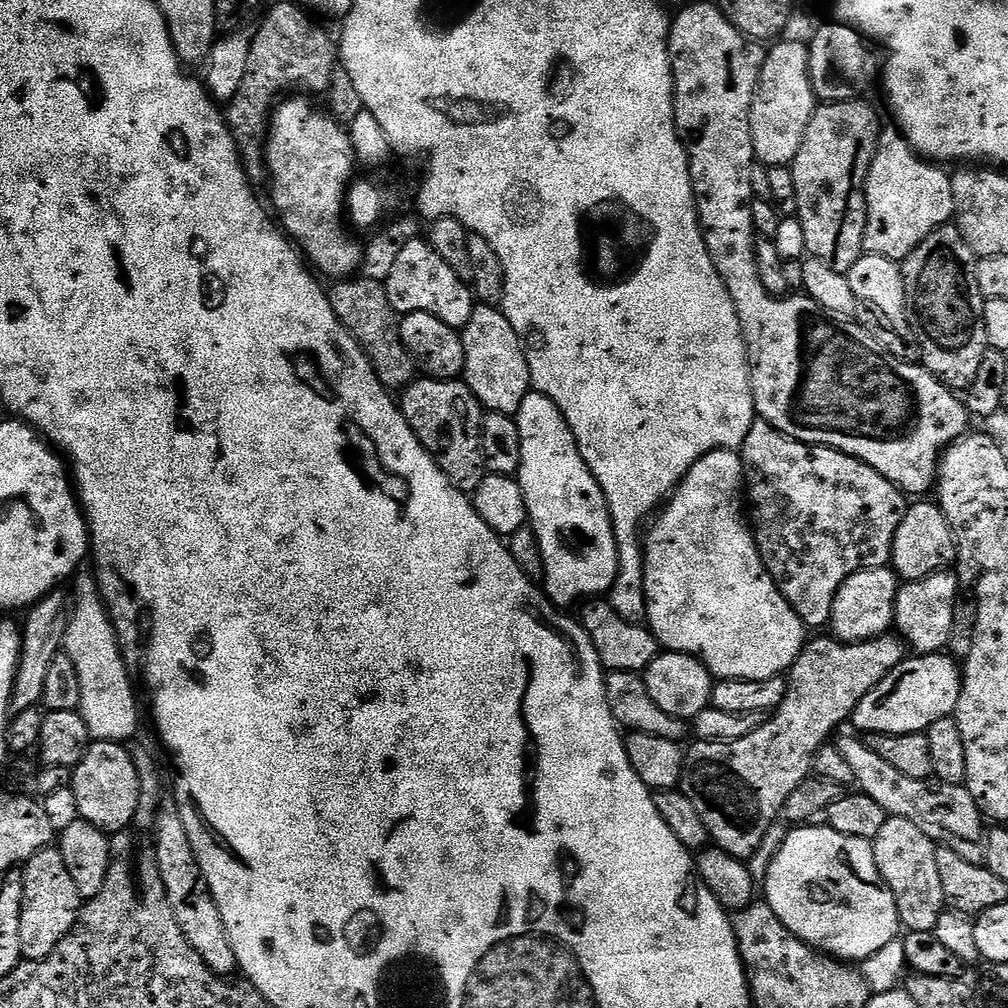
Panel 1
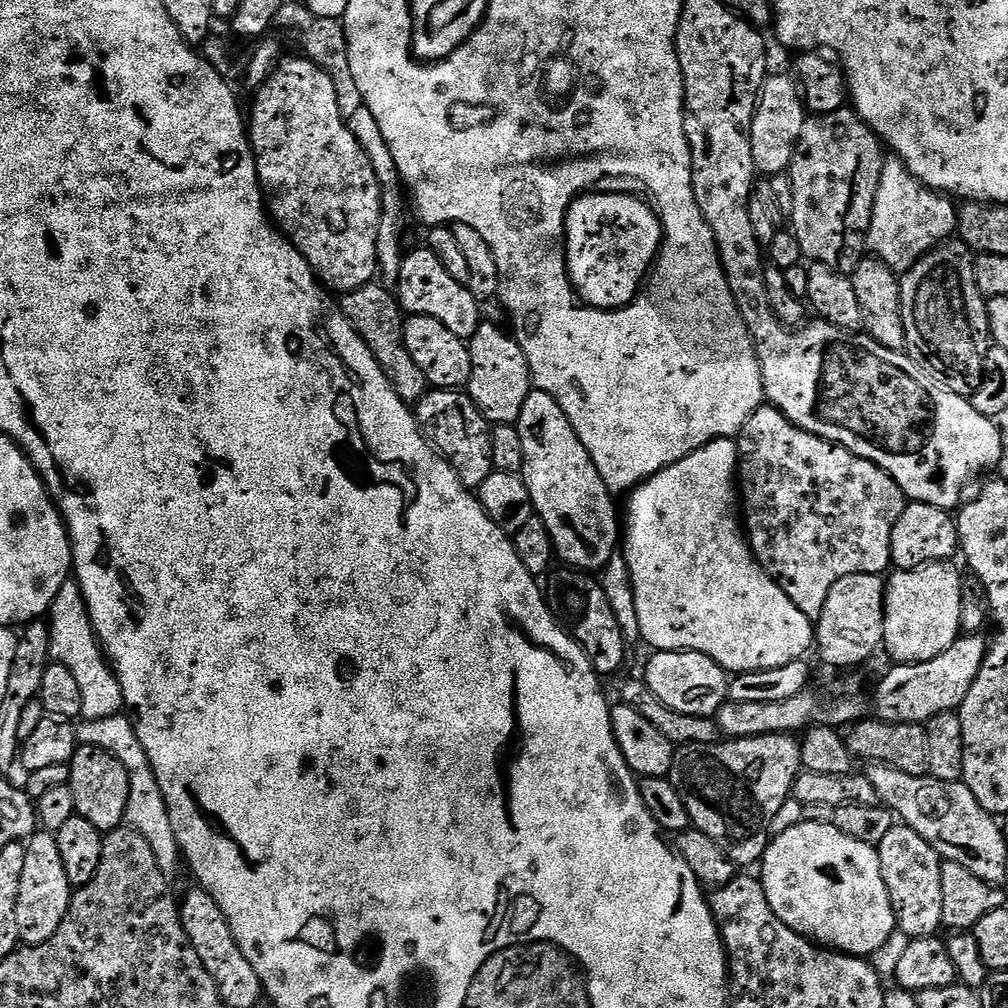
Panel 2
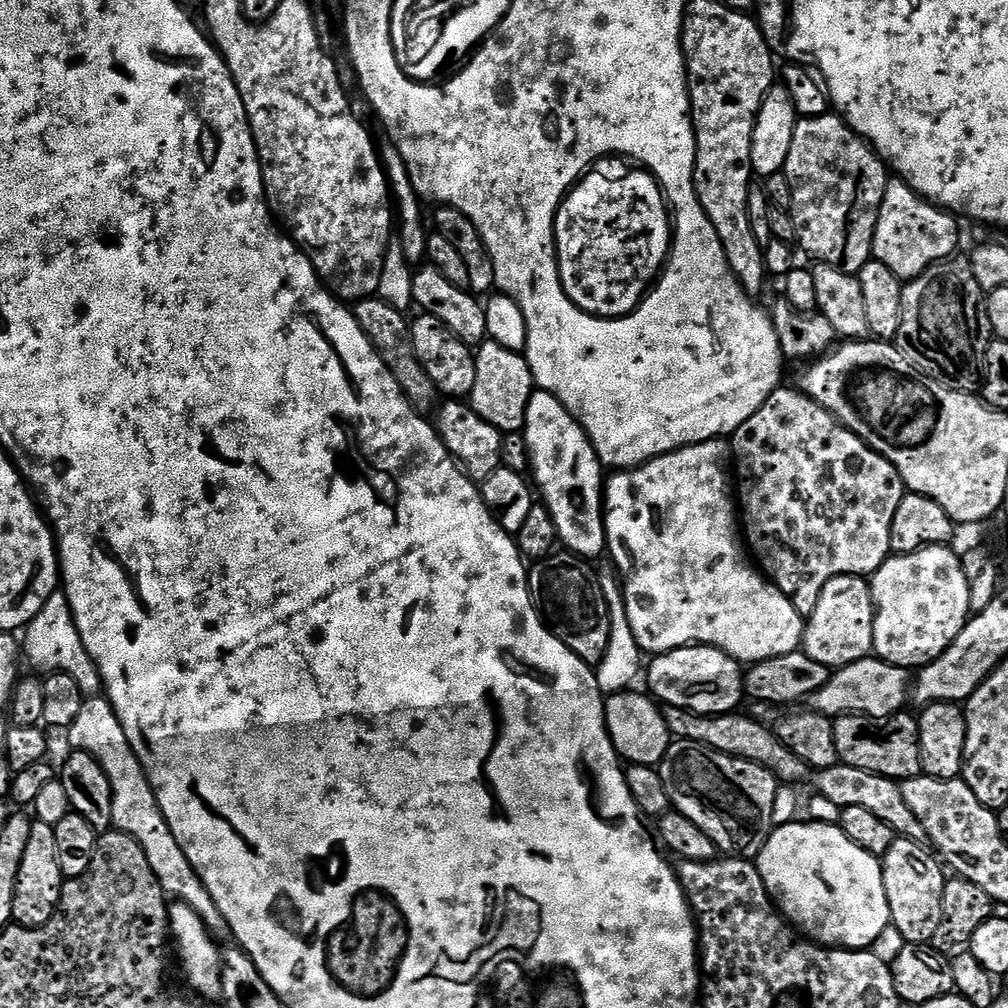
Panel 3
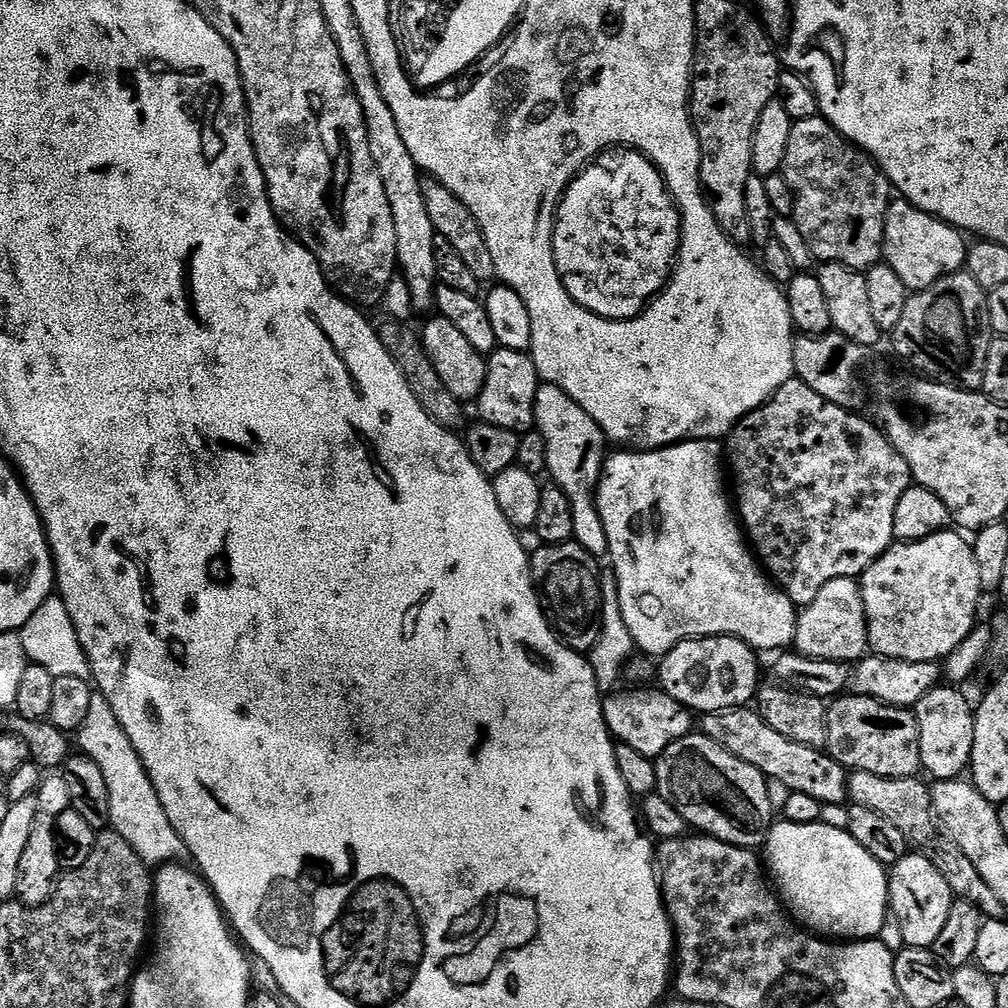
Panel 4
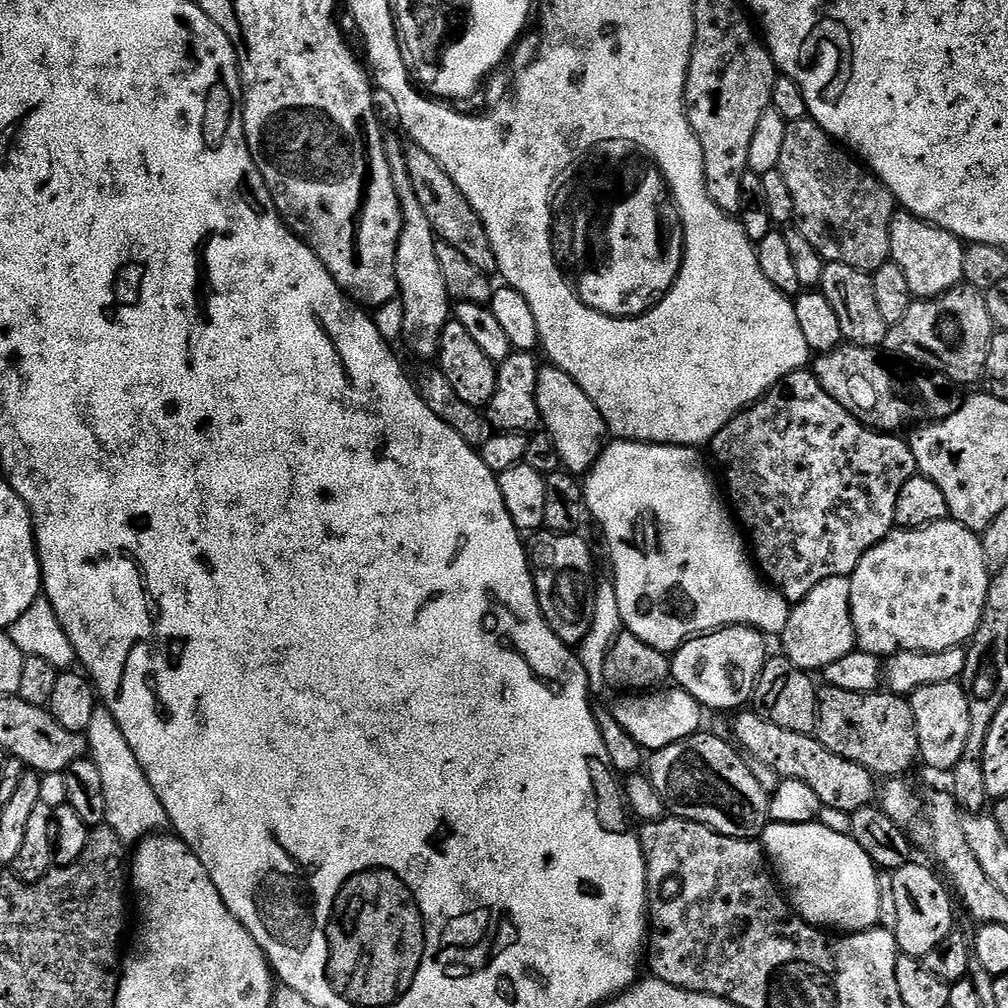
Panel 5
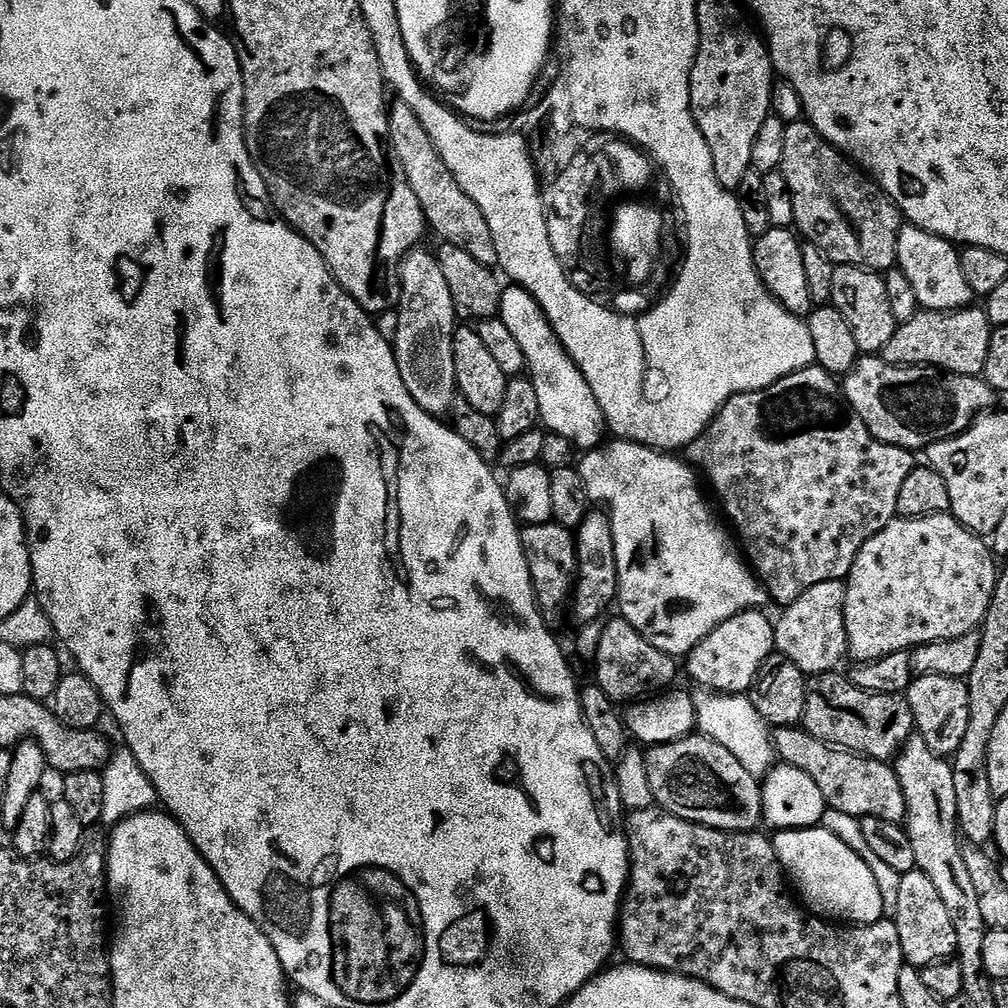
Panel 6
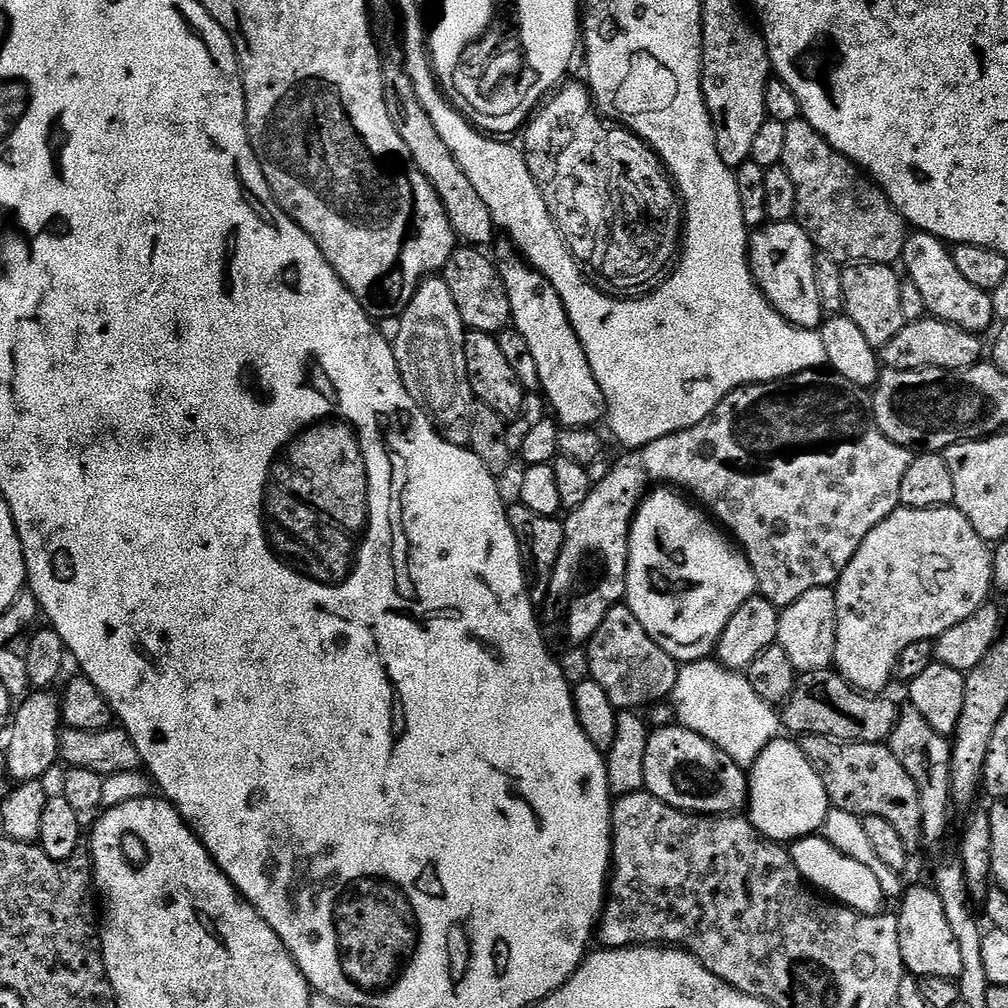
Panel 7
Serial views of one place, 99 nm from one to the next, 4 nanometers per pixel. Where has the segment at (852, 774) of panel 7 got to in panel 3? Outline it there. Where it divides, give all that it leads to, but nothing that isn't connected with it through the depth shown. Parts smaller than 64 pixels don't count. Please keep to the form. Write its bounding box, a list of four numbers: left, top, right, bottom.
[663,707,810,785]

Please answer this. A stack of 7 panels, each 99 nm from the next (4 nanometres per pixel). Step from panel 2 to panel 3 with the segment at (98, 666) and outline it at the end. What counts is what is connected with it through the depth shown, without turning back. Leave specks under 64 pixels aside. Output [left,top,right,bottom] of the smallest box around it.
[22,590,101,697]

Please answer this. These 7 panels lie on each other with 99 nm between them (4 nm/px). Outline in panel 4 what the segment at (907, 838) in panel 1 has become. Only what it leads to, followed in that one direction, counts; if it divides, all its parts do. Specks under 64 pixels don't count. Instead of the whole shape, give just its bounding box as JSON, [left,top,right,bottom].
[888,854,953,948]

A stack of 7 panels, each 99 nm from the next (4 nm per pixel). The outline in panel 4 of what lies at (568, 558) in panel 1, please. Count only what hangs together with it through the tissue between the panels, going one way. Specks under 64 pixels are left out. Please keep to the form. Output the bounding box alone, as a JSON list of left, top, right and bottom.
[536,383,608,558]

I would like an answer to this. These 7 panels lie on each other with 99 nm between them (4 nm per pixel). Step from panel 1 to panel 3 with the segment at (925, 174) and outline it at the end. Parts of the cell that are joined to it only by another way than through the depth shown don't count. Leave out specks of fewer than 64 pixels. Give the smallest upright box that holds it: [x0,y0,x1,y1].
[872,178,960,282]

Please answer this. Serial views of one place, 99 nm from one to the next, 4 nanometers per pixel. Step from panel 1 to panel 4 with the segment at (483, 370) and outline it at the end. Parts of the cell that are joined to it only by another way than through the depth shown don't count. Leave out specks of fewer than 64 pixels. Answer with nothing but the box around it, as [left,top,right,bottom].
[478,346,542,434]

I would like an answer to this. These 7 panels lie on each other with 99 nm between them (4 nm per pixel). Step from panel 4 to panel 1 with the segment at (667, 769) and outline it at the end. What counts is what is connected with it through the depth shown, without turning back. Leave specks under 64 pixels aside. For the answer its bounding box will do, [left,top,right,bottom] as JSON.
[679,634,906,858]

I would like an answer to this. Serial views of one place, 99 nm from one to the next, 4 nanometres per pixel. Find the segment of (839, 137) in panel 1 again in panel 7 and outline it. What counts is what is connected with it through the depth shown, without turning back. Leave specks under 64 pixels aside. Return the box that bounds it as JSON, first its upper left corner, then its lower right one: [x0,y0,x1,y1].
[780,118,910,266]

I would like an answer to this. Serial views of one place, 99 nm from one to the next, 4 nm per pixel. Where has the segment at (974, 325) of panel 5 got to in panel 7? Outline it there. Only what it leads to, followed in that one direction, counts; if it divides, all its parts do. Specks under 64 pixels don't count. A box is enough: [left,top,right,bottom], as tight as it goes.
[878,318,981,372]

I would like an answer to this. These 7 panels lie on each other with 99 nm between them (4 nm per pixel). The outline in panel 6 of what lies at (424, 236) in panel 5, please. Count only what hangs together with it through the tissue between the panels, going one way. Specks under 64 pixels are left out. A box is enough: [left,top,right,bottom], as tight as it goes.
[394,247,458,418]

